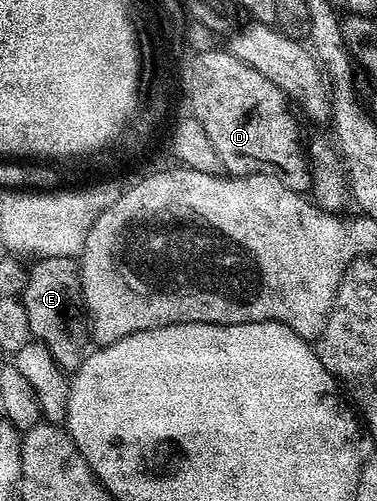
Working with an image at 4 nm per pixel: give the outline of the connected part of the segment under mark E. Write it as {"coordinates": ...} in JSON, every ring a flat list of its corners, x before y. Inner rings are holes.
{"coordinates":[[40,257,33,263,35,265,29,266,26,274,26,286,22,288,20,294,24,310,28,315,28,327,31,328,32,338,50,349,50,354,58,361,62,370,79,369,82,365,82,357,78,355,70,357,74,353,74,344,82,345,85,341,91,340,88,318,84,312,82,300,82,275,79,262,73,257]]}

